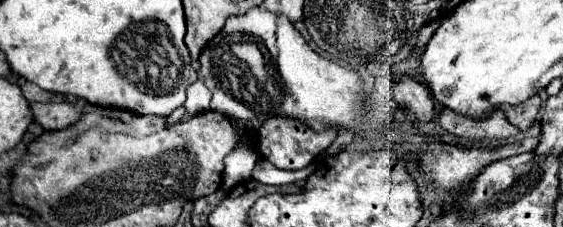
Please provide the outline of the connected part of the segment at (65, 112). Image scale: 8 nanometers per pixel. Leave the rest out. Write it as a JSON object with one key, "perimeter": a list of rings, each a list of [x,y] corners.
{"perimeter":[[[78,99],[76,105],[50,101],[50,103],[30,103],[30,109],[34,121],[40,123],[46,131],[50,131],[50,129],[64,129],[74,121],[78,121],[84,105],[86,105],[84,99]]]}

